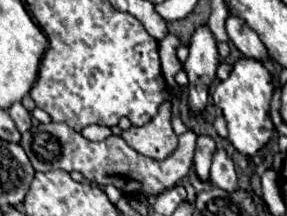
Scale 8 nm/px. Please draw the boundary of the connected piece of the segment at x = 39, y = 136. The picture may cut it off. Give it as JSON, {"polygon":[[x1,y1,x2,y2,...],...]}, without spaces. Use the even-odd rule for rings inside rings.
{"polygon":[[34,123,30,131,22,135,20,145,26,151,36,171,52,171,52,169,62,169,68,173,80,171,84,179,100,187,112,183,114,187,120,189,124,197,132,197,132,195,150,197,166,189,172,189,178,181,182,181,190,173,192,155,196,149,196,135,192,131,186,131,184,135,180,135,180,143,176,151,162,161,136,153,122,137,116,137,116,135,110,135,108,139,98,141,98,143,88,141,86,137,82,137,82,133,74,131,66,123,48,123,48,125]]}

